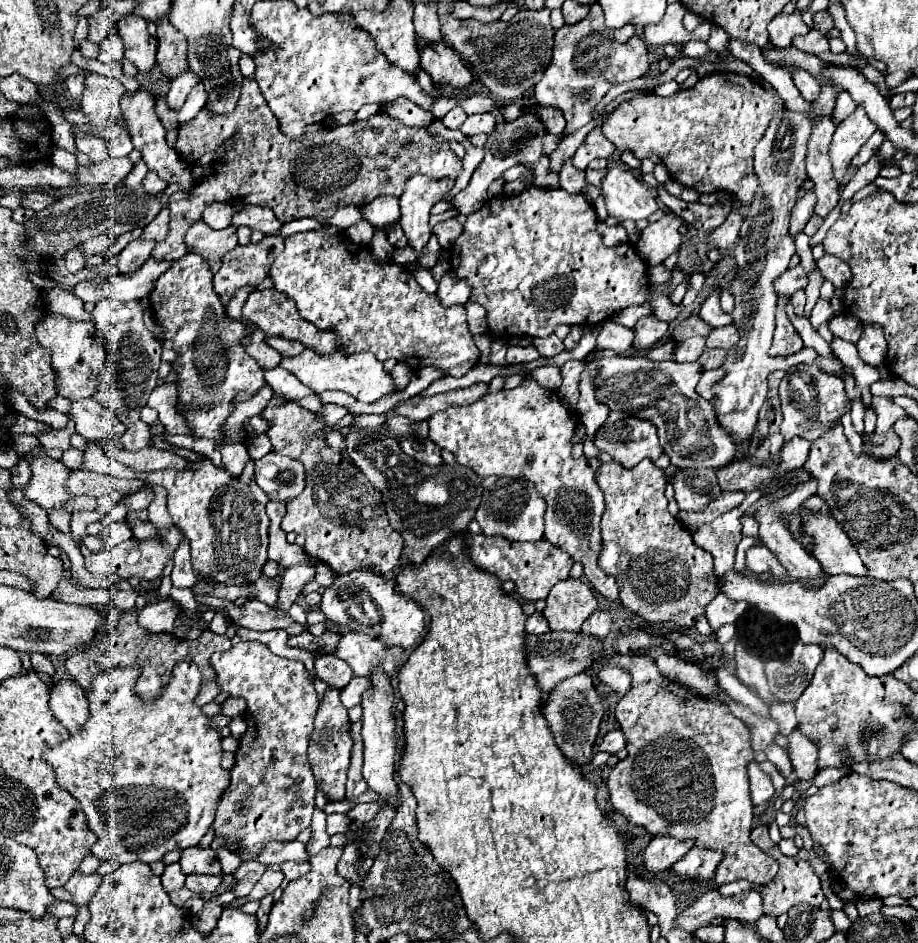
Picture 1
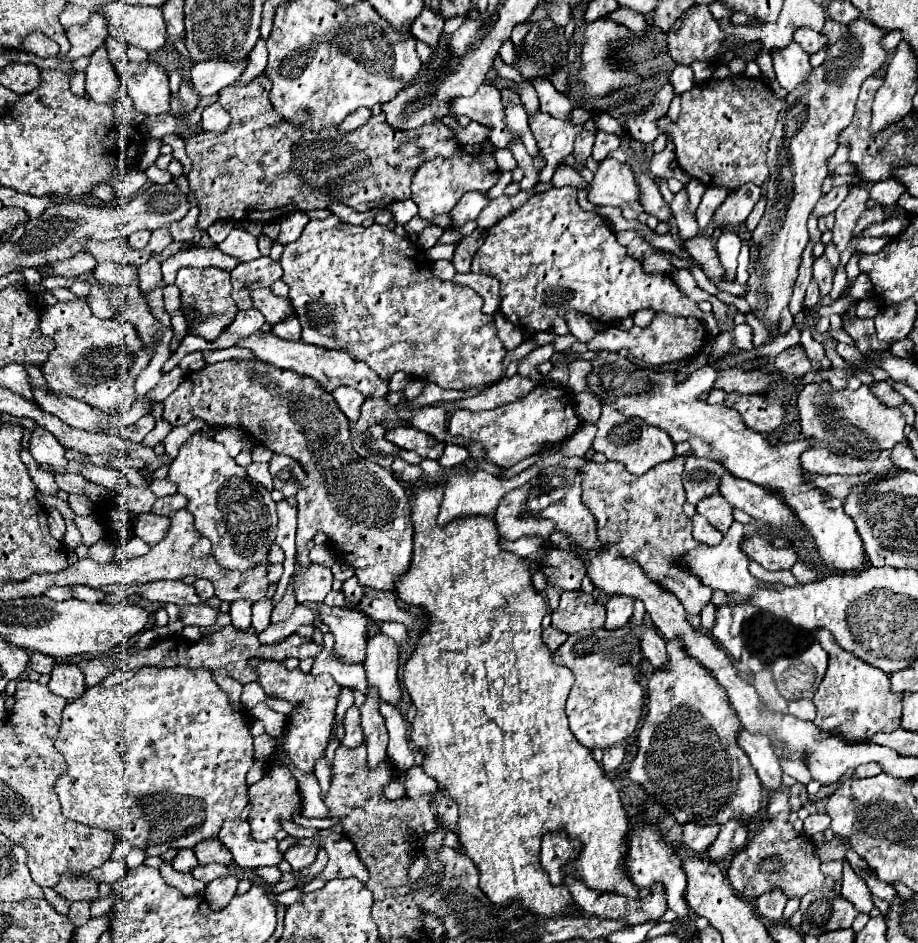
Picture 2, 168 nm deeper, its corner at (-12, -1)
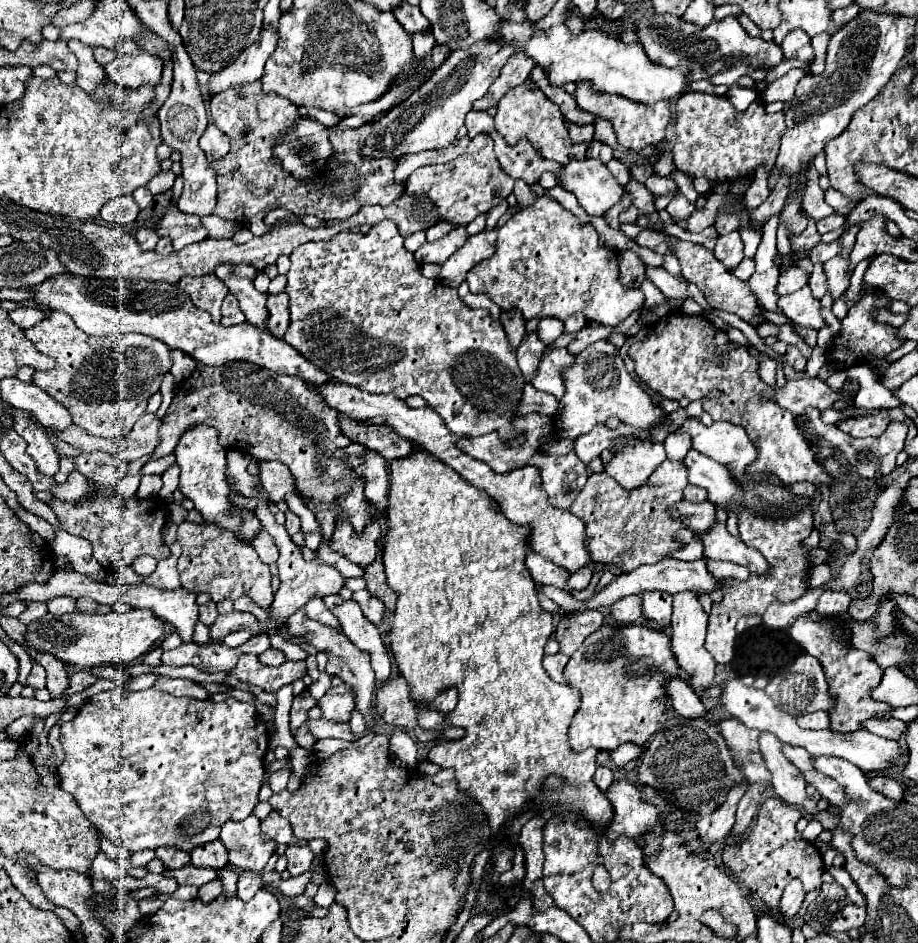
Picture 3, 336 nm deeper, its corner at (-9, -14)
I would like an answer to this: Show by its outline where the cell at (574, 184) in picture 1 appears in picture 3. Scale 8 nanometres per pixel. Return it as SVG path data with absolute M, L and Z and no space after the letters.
M565 120L565 126L569 130L569 136L573 138L573 142L591 142L593 140L593 126L579 126L579 124L573 124L569 120Z

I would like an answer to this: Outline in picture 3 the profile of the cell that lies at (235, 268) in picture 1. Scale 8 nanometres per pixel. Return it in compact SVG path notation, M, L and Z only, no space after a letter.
M227 294L227 298L223 300L221 314L223 314L223 318L221 318L223 326L233 326L233 324L245 322L245 314L241 312L241 308L237 308L237 298L233 294Z

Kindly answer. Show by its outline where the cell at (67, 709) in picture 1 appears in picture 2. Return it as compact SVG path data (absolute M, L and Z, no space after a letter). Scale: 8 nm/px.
M58 663L54 667L48 687L50 687L52 693L64 697L66 701L80 699L86 691L82 671L76 665L66 665L66 663Z

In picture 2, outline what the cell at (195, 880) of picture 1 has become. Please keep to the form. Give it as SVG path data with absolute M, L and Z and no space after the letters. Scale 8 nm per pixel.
M206 865L206 867L196 867L196 871L192 871L192 875L196 877L196 879L200 879L202 883L212 883L214 879L226 879L228 875L230 875L230 871L228 871L228 867L226 865Z

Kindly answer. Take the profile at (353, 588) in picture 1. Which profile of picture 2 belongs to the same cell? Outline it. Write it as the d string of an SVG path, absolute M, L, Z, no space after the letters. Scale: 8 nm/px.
M350 577L342 585L342 593L346 597L346 607L362 611L370 619L376 621L398 621L404 627L414 627L416 615L408 609L398 607L398 597L394 591L376 591L370 587L362 587L356 577Z

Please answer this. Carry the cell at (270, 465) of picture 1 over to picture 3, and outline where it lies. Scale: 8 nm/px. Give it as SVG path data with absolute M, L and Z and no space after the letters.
M259 460L259 476L261 482L265 486L265 490L269 492L271 500L279 502L283 500L285 494L293 492L293 474L289 472L289 468L281 462L271 462L271 460Z

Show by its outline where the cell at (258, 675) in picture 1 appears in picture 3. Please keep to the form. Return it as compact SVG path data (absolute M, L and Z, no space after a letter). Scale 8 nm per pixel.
M341 684L337 688L329 688L323 700L317 702L317 706L323 710L323 718L331 722L349 722L351 712L355 710L353 702L353 690L349 686Z

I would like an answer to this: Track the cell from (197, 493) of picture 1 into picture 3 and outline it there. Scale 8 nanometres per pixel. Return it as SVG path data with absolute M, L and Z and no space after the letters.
M193 426L191 430L187 430L175 448L175 456L177 456L177 464L181 468L181 484L179 490L185 494L185 498L193 500L195 510L199 510L205 518L207 524L217 524L223 530L231 530L235 532L239 538L243 540L253 540L255 534L263 528L261 522L257 520L257 516L253 512L249 512L247 508L239 508L239 512L235 512L233 516L227 514L227 510L233 506L227 496L229 492L233 492L233 488L227 484L225 480L225 446L219 444L219 434L215 428L211 426Z

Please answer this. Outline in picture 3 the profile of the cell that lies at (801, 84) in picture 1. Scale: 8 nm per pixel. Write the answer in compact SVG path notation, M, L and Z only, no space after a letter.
M649 14L635 22L635 32L643 44L651 62L673 68L691 68L695 80L709 80L711 84L731 86L741 76L751 76L755 82L765 80L767 72L781 62L781 50L775 42L765 42L763 38L751 38L737 18L727 16L723 20L711 20L707 26L697 26L683 16L671 14Z

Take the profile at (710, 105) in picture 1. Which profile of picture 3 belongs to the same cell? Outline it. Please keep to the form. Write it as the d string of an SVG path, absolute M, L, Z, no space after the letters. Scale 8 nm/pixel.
M685 92L679 102L677 102L677 140L673 148L673 162L677 170L699 178L705 176L713 182L725 182L725 180L737 180L743 176L751 176L757 166L767 164L769 172L775 164L777 150L779 150L779 140L785 134L785 118L783 112L777 114L767 114L765 106L761 102L753 102L745 112L737 112L727 98L723 96L711 96L711 94L701 94L701 92Z

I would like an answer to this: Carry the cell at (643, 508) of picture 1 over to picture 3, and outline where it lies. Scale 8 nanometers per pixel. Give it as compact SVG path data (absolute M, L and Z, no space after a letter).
M665 460L645 482L645 486L625 490L609 474L591 474L571 512L585 522L585 538L589 538L589 554L595 562L613 562L619 568L637 568L643 564L655 564L669 552L681 548L673 536L683 528L675 522L667 510L683 500L687 486L687 470L681 462Z

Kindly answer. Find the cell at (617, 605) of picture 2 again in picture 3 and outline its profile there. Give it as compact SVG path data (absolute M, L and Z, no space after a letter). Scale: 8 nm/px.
M627 596L611 606L611 616L621 624L633 624L641 616L641 598Z

